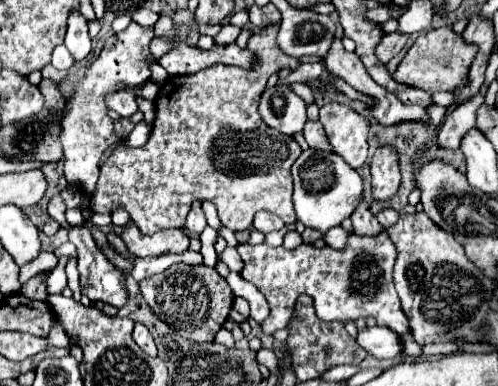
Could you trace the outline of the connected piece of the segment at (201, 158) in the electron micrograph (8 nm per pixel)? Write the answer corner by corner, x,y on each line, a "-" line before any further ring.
280,22
266,26
260,34
250,38
248,48
256,54
258,64
252,70
216,64
196,74
170,78
158,92
156,120
148,144
142,148
120,144
112,150
108,160
102,164
98,188
90,200
90,208
94,212
114,212
116,208
124,208
142,234
154,234
164,228
182,228
192,202
200,198
210,200
216,206
222,224
234,232
250,228
258,210
274,212
286,226
294,226
296,218
292,204
290,166
296,162
302,150
292,136
278,134
278,130
266,126
258,114
258,98
262,96
268,78
276,70
296,70
302,64
300,58
290,58
278,50
278,26

